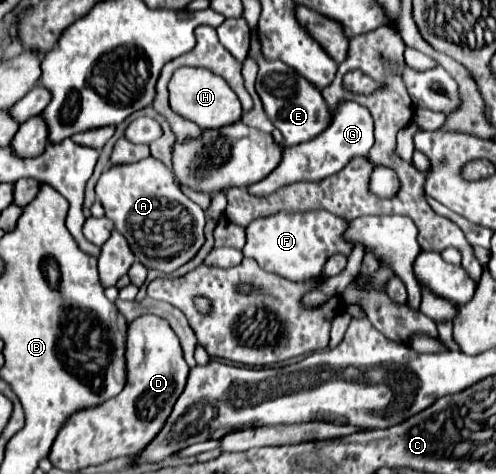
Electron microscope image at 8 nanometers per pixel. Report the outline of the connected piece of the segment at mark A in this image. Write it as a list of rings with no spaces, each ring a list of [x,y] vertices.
[[[145,158],[135,164],[111,166],[97,182],[97,198],[105,208],[105,216],[125,236],[135,258],[145,266],[171,274],[189,260],[183,254],[197,254],[205,242],[205,212],[187,198],[173,180],[171,170],[155,160]]]

